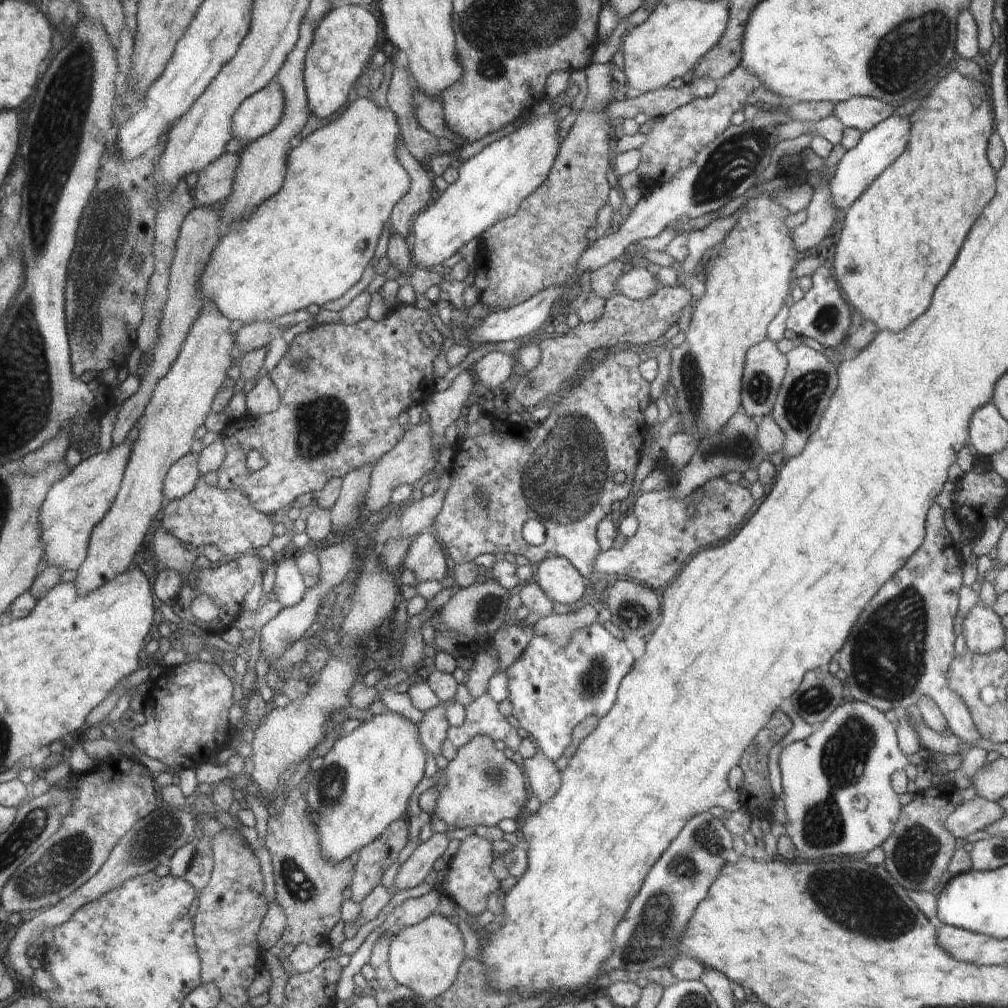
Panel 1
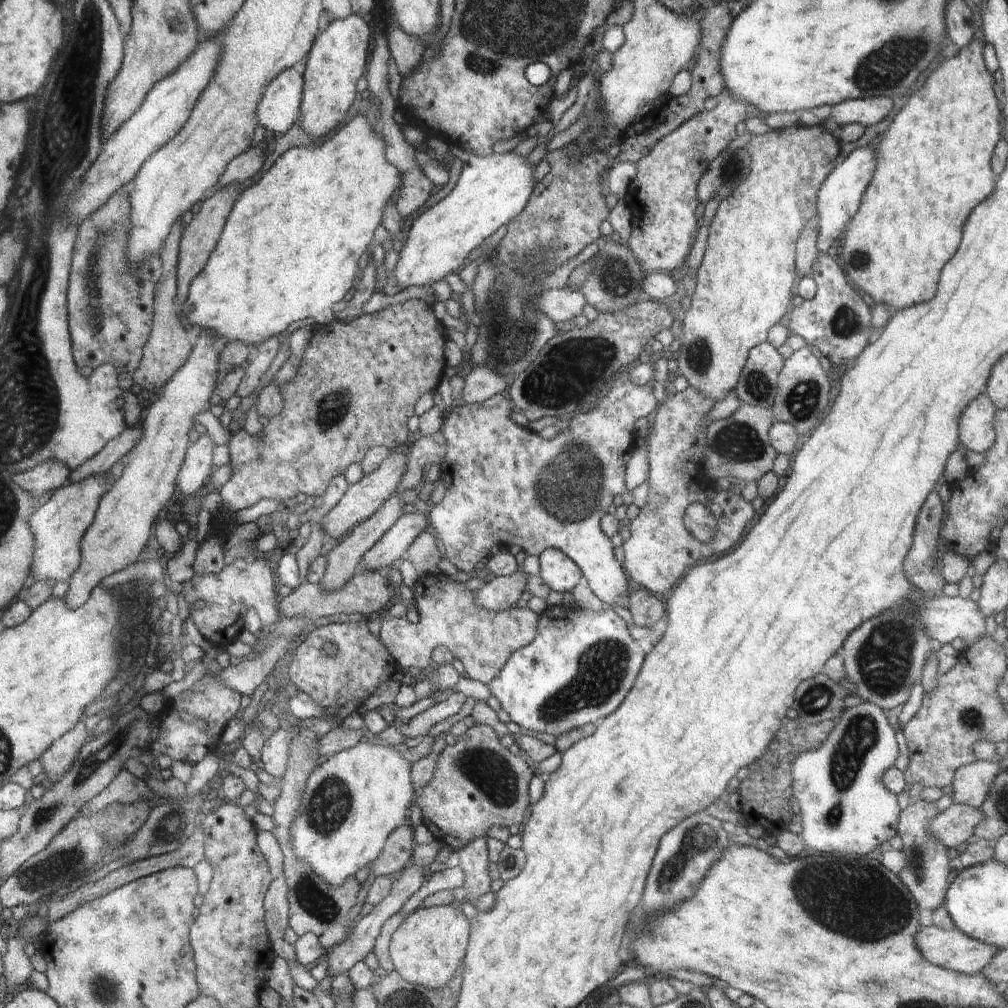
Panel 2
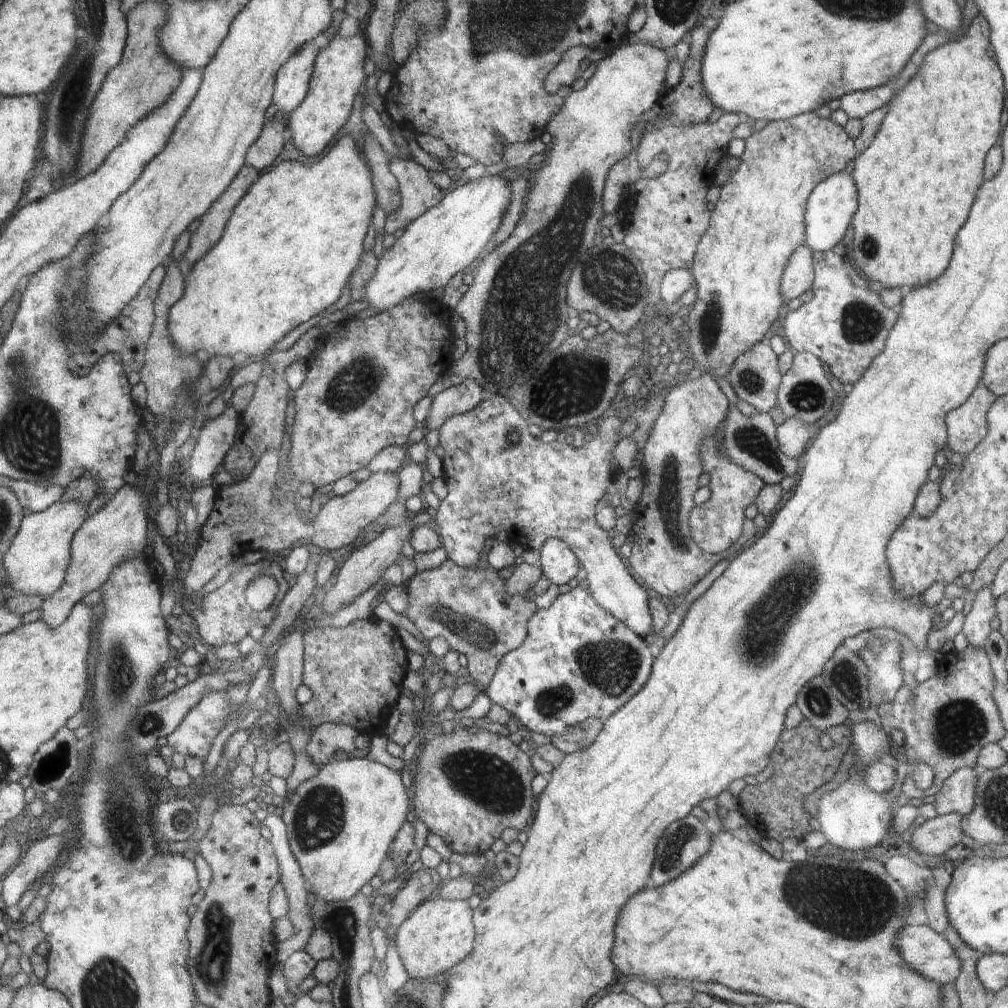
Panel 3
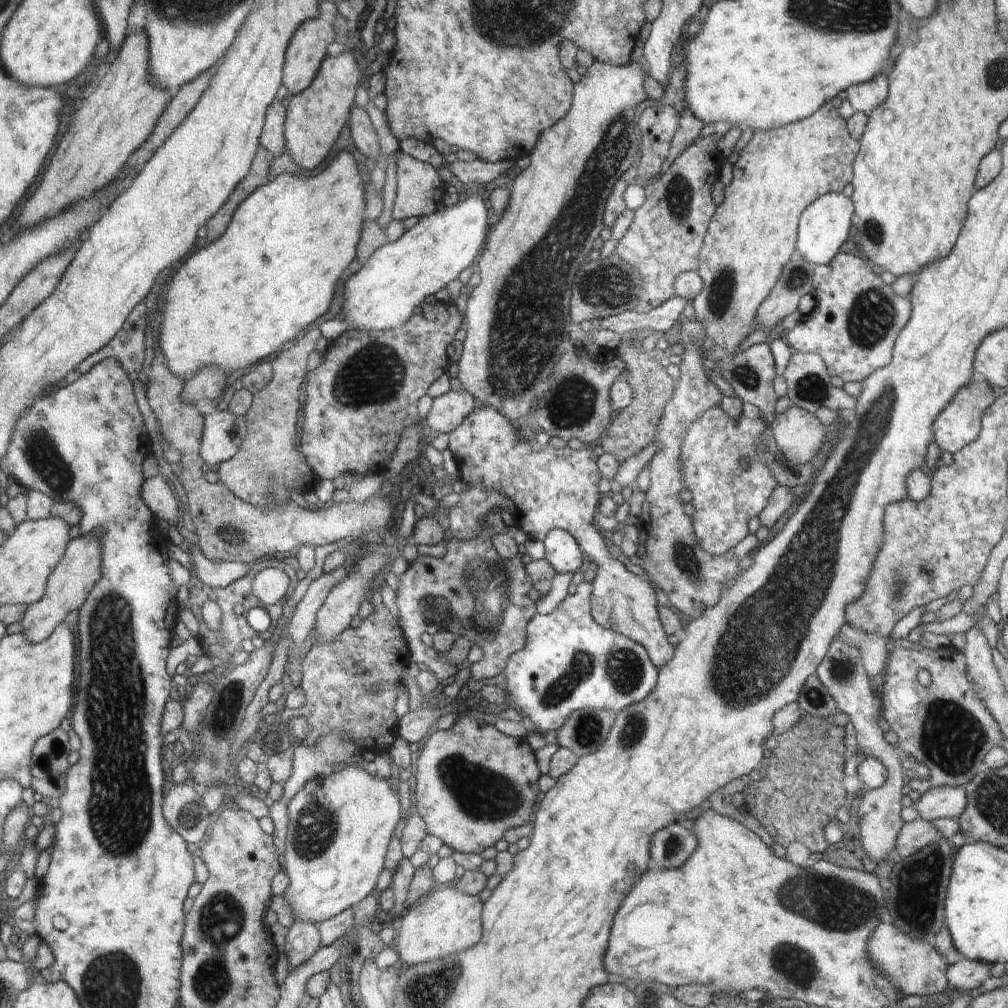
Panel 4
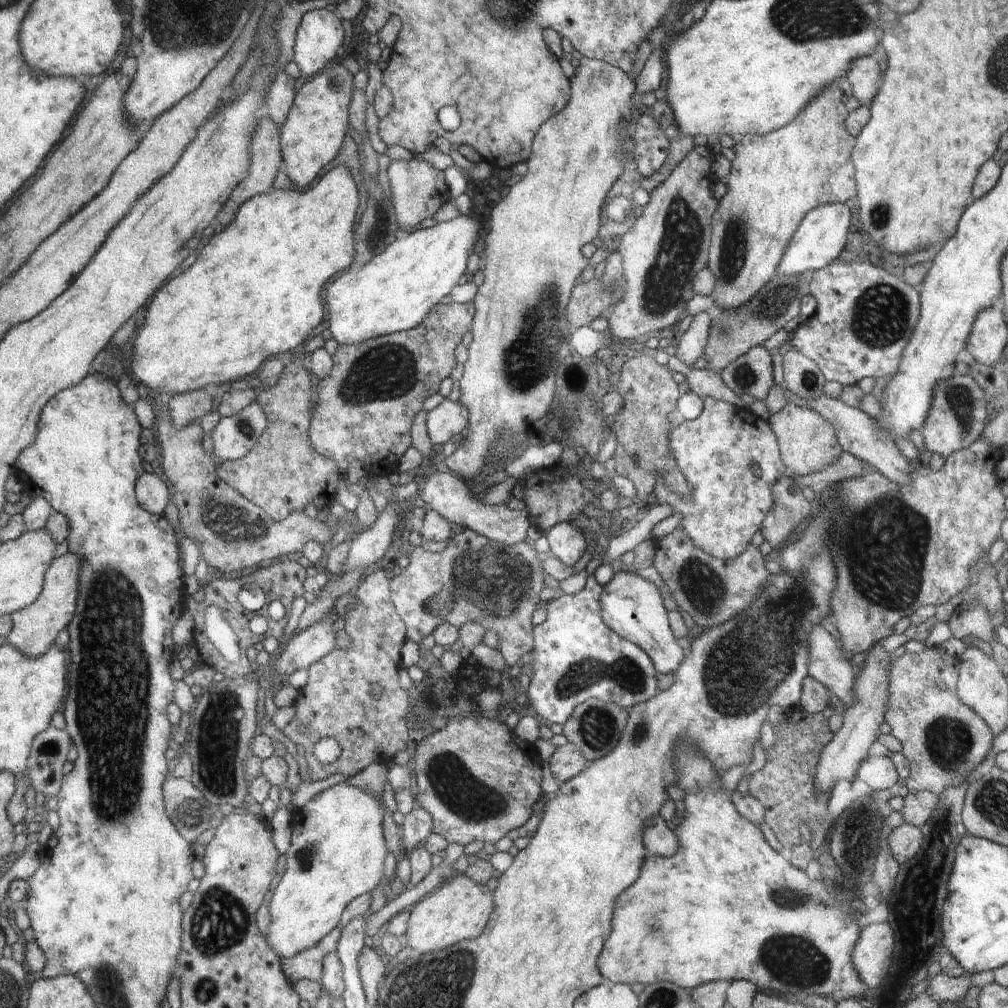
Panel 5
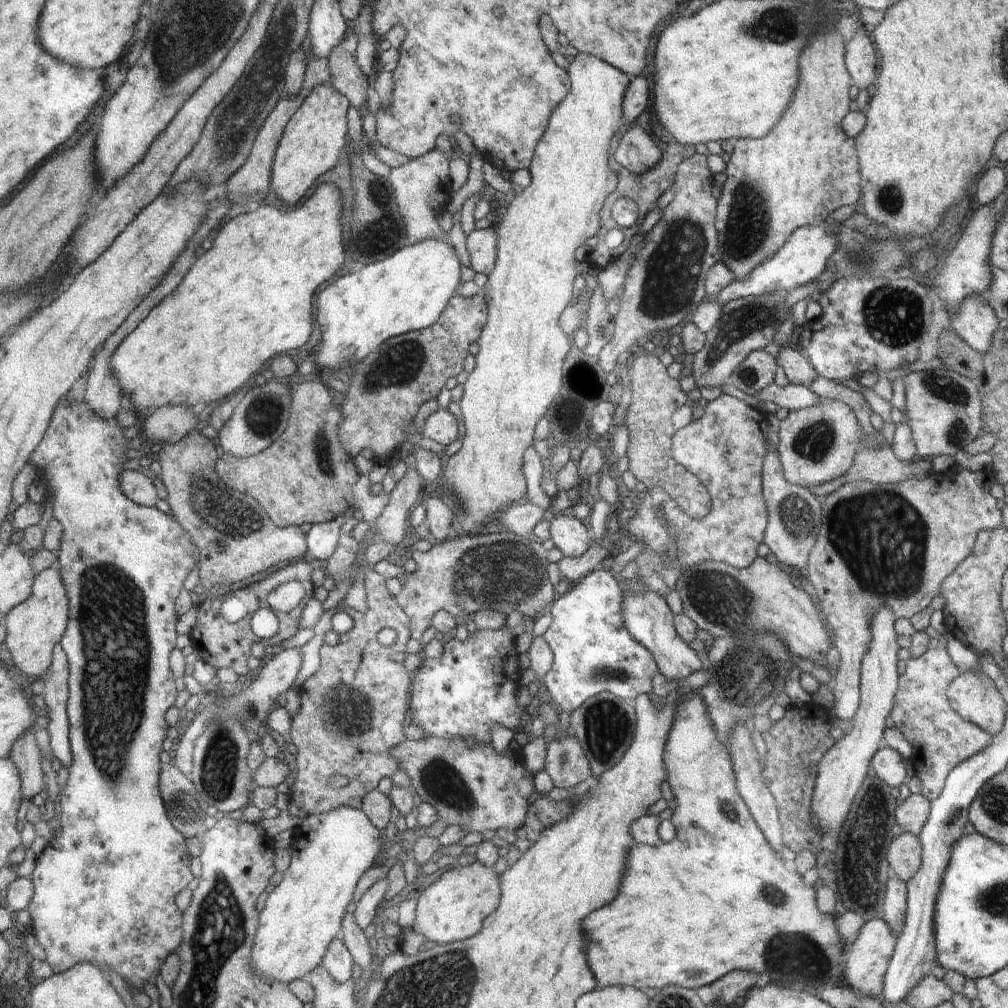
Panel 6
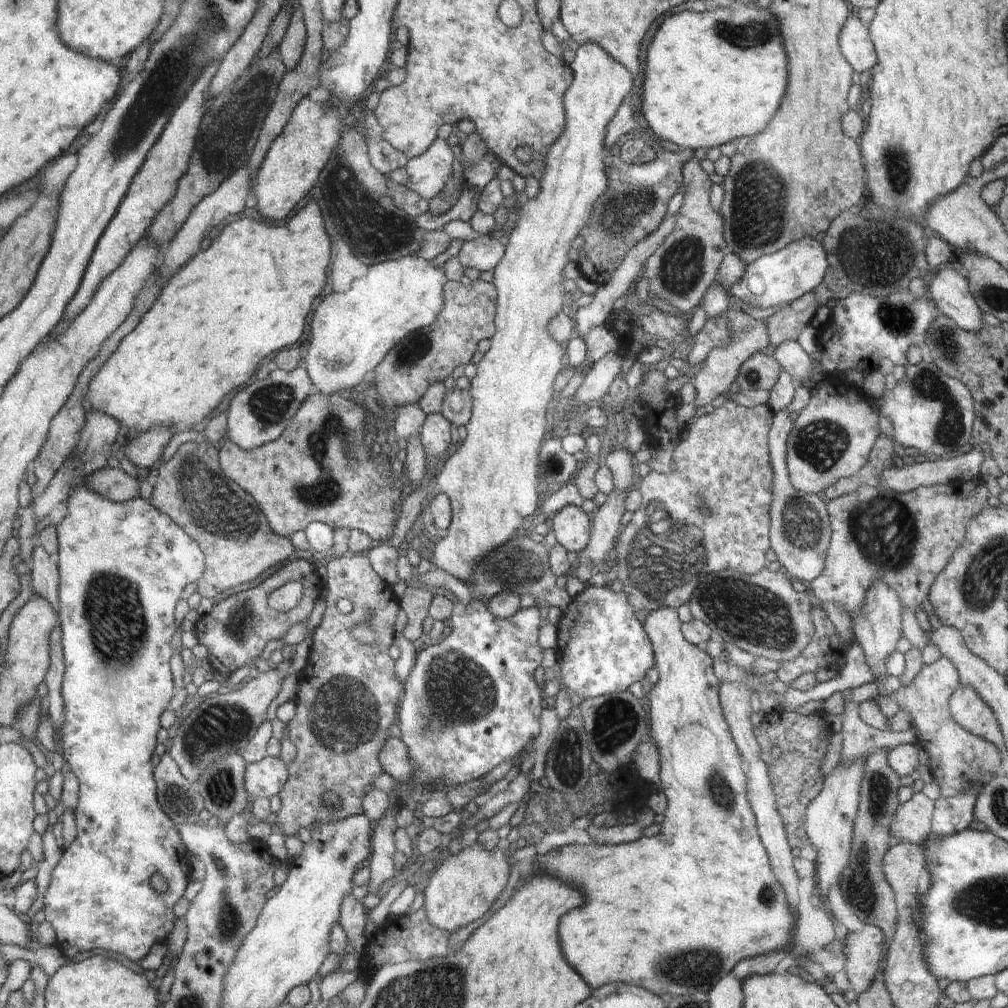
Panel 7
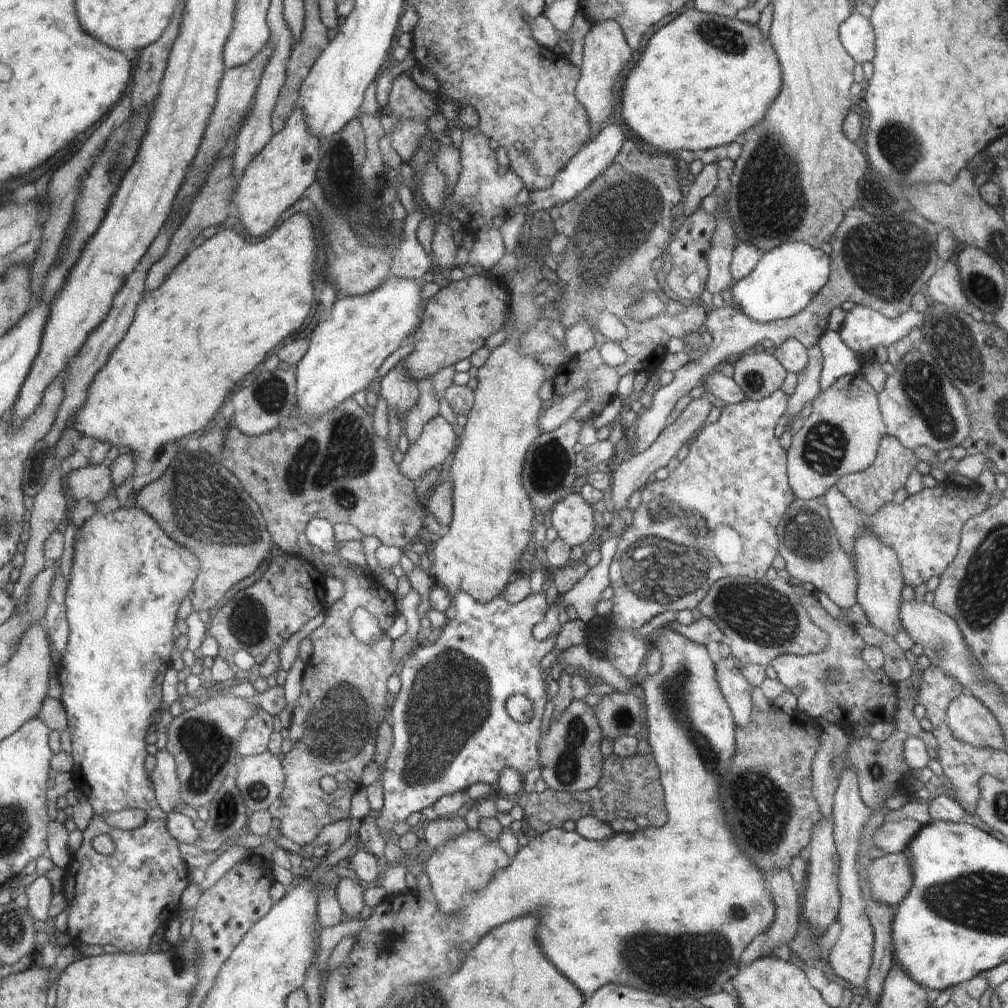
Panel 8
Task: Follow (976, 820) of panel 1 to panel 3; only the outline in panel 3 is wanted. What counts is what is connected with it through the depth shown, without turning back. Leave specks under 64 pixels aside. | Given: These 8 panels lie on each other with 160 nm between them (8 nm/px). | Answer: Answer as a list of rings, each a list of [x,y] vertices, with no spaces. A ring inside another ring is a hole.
[[[937,815],[917,826],[905,844],[920,854],[941,855],[953,851],[963,836],[961,815]]]

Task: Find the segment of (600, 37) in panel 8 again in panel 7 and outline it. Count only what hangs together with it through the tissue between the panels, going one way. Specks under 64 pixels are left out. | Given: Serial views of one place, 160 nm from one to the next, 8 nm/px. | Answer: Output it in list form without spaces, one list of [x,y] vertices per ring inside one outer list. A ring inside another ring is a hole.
[[[588,42],[588,44],[580,45],[580,48],[576,50],[576,56],[574,61],[570,64],[571,74],[573,76],[572,86],[568,88],[564,99],[564,132],[556,138],[556,143],[552,144],[551,148],[548,148],[546,152],[546,158],[544,158],[544,171],[542,172],[542,178],[540,178],[539,186],[540,192],[536,198],[528,200],[522,206],[518,206],[511,224],[505,230],[504,237],[508,240],[507,255],[504,259],[500,260],[497,267],[493,269],[494,278],[492,284],[495,285],[496,290],[499,292],[498,311],[496,312],[496,335],[491,337],[490,348],[486,354],[484,354],[480,364],[478,364],[478,373],[472,380],[470,380],[470,398],[472,398],[472,409],[470,422],[466,426],[468,430],[468,436],[466,440],[461,442],[461,447],[446,460],[443,465],[440,465],[440,474],[434,476],[434,482],[432,482],[430,488],[436,492],[444,493],[451,500],[451,525],[448,528],[448,534],[446,537],[438,542],[432,552],[429,554],[434,568],[442,569],[448,574],[456,577],[465,584],[474,584],[474,568],[486,558],[490,556],[492,550],[496,550],[506,542],[510,540],[518,528],[522,526],[524,518],[526,516],[532,516],[538,514],[538,508],[540,508],[540,496],[538,496],[538,454],[540,454],[540,444],[544,440],[544,434],[546,434],[546,408],[548,408],[548,402],[552,394],[554,394],[554,378],[558,376],[560,368],[562,368],[562,346],[552,340],[552,336],[548,334],[548,324],[552,322],[555,316],[558,316],[562,304],[564,304],[564,292],[560,282],[566,281],[565,274],[562,274],[566,262],[570,262],[568,256],[568,250],[570,250],[570,242],[574,240],[574,236],[578,232],[584,230],[584,224],[588,224],[588,220],[591,219],[592,212],[595,211],[596,204],[599,203],[600,196],[604,196],[604,192],[608,190],[608,176],[606,176],[606,165],[603,161],[604,158],[604,144],[607,142],[607,128],[608,124],[615,119],[614,114],[618,109],[618,106],[622,104],[622,100],[632,92],[634,88],[634,78],[632,74],[628,72],[627,68],[624,68],[620,61],[614,60],[611,54],[608,54],[604,48],[600,48],[596,42]]]

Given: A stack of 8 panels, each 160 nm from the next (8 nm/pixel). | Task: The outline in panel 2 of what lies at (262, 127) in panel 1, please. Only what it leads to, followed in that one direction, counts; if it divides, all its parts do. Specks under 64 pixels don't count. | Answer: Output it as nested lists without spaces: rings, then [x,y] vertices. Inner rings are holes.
[[[295,68],[278,75],[266,88],[257,109],[257,119],[269,137],[276,132],[284,135],[299,120],[304,92],[304,76]]]

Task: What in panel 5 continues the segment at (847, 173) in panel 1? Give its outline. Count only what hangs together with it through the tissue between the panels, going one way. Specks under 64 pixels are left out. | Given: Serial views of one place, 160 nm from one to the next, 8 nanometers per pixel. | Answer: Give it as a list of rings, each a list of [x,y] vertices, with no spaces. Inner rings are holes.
[[[832,203],[813,209],[792,235],[790,246],[787,248],[788,252],[784,254],[778,266],[778,272],[790,276],[810,275],[838,259],[840,252],[845,250],[850,218],[852,218],[852,212],[844,203]]]

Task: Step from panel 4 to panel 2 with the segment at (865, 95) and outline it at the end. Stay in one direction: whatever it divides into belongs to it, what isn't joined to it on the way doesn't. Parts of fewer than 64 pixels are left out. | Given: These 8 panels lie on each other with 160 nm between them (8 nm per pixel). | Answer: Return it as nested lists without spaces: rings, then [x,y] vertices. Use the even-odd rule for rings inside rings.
[[[870,97],[865,99],[848,99],[832,106],[831,116],[840,125],[856,123],[876,126],[892,110],[892,97]]]

